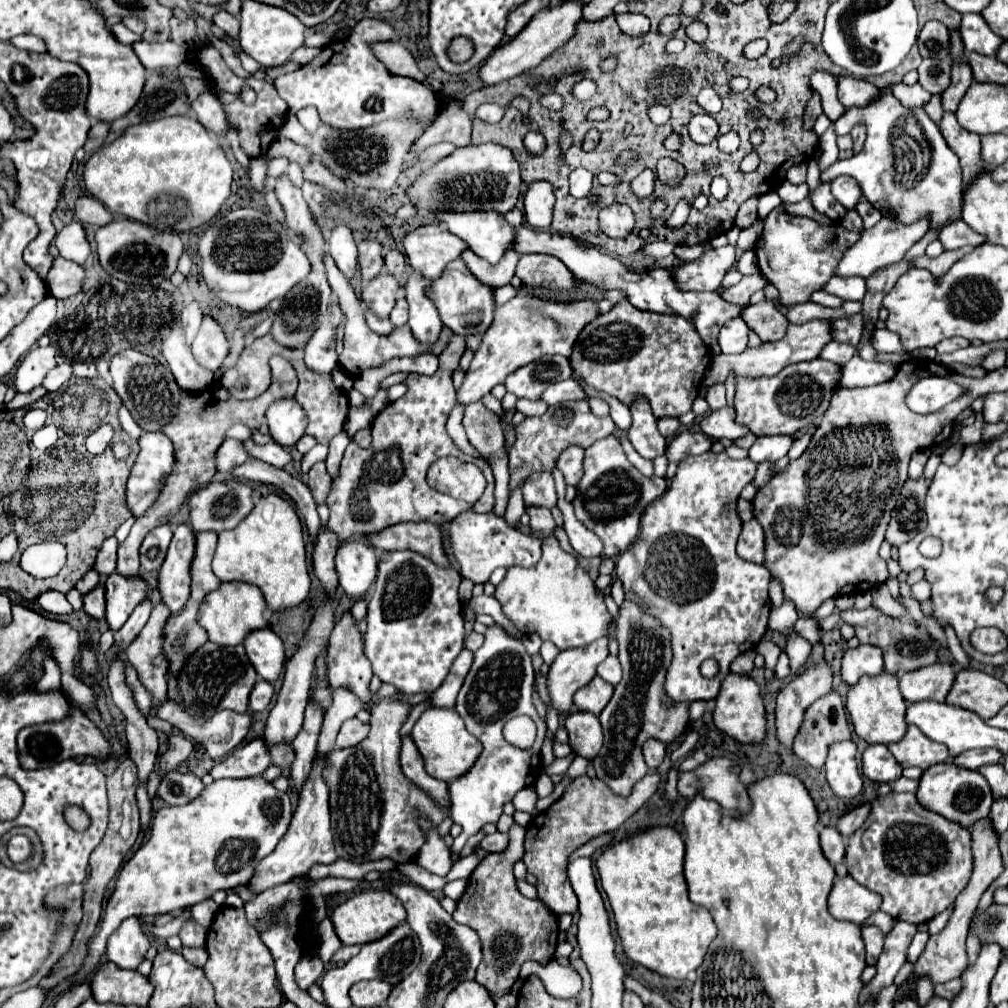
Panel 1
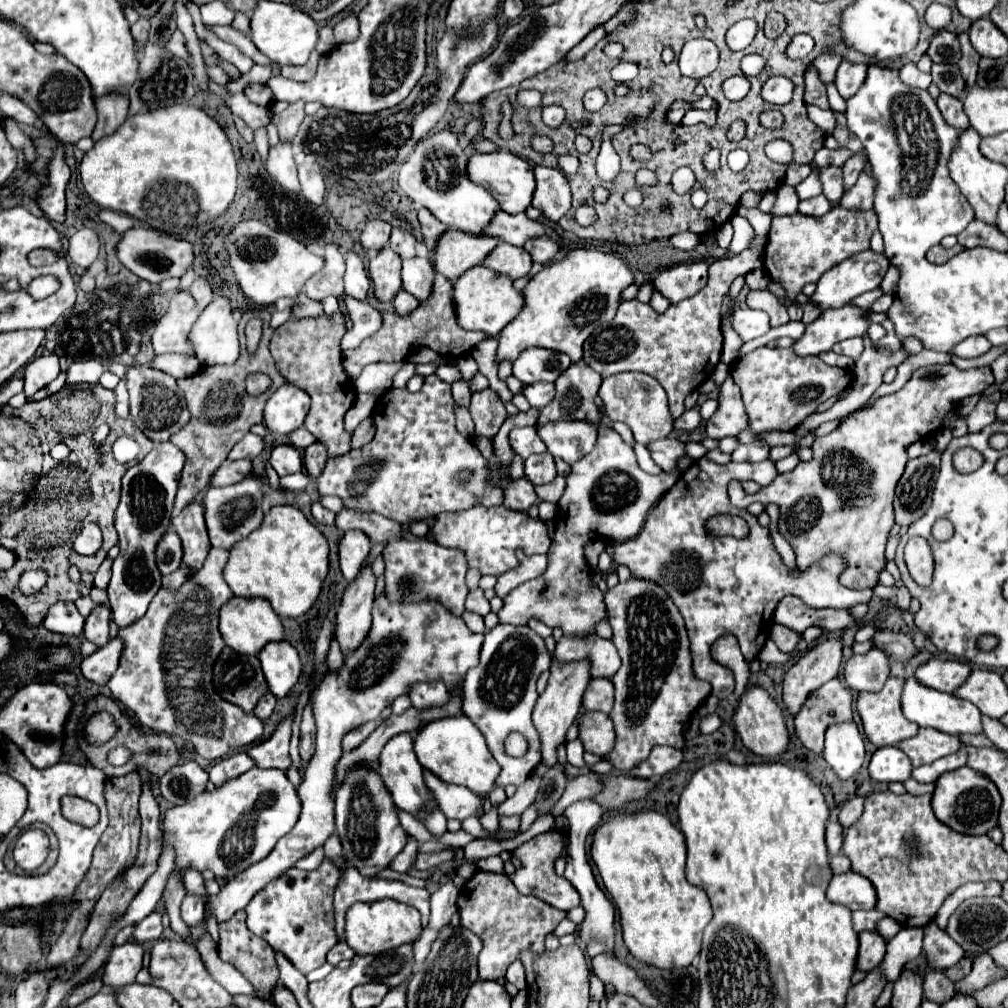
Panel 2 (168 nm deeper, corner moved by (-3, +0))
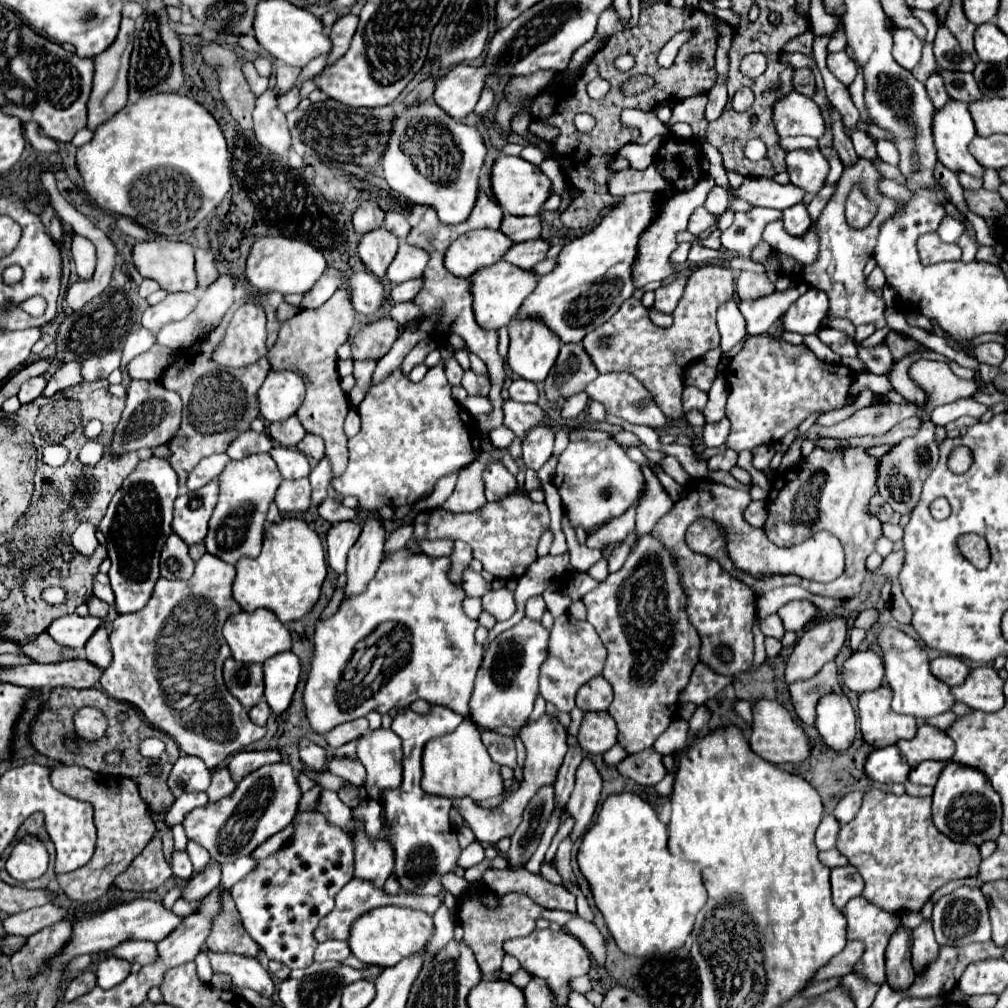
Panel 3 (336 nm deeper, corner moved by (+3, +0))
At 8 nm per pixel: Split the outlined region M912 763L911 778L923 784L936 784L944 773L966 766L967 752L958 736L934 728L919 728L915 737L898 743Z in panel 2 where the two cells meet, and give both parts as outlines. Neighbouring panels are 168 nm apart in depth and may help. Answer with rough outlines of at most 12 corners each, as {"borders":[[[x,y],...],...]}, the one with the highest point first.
{"borders":[[[919,728],[900,741],[915,768],[963,748],[958,736]],[[960,748],[952,755],[915,767],[911,778],[936,784],[944,773],[966,766],[967,752]]]}

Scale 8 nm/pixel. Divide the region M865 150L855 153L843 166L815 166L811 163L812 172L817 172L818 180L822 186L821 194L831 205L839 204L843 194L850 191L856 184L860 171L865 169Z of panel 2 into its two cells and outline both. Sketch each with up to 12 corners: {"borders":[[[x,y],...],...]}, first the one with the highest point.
{"borders":[[[865,150],[855,153],[841,166],[843,194],[856,184],[865,169]],[[815,166],[821,194],[831,205],[843,196],[841,166]]]}

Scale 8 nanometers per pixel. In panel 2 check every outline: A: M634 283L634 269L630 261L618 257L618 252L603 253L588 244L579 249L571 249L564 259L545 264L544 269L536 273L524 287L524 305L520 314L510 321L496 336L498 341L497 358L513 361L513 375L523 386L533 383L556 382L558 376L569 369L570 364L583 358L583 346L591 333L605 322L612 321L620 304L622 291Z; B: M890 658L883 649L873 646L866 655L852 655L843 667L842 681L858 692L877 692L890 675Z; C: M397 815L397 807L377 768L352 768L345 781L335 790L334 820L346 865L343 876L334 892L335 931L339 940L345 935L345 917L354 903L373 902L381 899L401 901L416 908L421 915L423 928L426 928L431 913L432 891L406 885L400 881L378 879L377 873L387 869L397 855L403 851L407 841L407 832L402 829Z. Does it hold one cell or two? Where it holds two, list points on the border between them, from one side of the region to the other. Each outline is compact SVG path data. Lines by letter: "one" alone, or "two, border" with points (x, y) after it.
A: two, border (513, 362), (524, 348), (538, 346), (564, 352), (569, 357), (571, 363)
B: one
C: two, border (346, 864), (351, 864), (366, 877), (374, 876)

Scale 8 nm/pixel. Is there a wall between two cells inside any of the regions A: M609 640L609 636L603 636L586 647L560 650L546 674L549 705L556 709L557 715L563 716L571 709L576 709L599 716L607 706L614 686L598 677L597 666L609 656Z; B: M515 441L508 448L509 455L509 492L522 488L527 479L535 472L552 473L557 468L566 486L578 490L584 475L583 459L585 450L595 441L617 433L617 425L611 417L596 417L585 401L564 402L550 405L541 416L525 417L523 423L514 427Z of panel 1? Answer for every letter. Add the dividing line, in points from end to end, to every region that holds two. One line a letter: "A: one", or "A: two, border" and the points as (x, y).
A: two, border (597, 676), (593, 676), (574, 693), (572, 697), (573, 708)
B: two, border (583, 450), (578, 445), (569, 445), (559, 454), (556, 467)

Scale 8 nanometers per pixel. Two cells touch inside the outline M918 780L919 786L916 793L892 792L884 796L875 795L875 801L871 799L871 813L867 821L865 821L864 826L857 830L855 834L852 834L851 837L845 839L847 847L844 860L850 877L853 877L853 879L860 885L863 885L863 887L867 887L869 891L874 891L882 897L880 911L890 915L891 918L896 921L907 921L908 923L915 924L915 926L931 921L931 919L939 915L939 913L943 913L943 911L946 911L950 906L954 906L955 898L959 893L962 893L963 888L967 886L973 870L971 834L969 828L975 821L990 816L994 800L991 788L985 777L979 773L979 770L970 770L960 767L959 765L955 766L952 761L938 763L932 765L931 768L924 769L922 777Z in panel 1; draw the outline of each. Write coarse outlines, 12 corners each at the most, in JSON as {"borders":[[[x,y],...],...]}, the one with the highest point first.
{"borders":[[[952,761],[924,769],[924,809],[970,828],[990,816],[979,770]],[[916,793],[871,799],[848,875],[921,925],[954,906],[971,834]]]}

